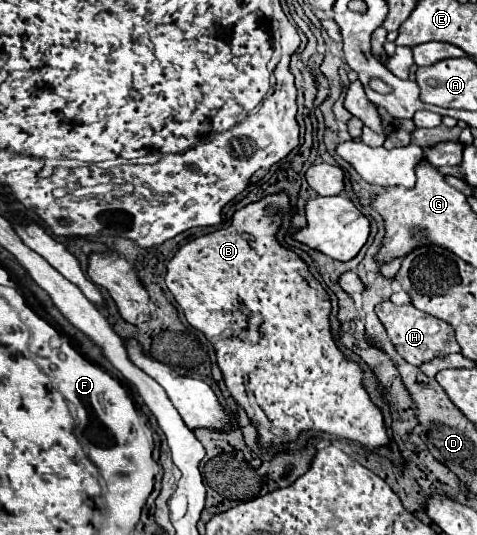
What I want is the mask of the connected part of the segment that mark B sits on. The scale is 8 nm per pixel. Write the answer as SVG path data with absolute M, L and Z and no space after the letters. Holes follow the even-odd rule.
M286 193L268 195L244 209L238 209L228 229L196 237L178 249L168 263L166 285L182 307L188 323L194 329L200 329L214 345L218 365L232 399L246 409L252 423L258 427L260 447L294 441L304 429L326 431L336 437L356 441L368 449L388 445L384 419L362 387L360 367L354 361L348 361L332 339L328 321L332 305L328 293L308 273L306 263L296 253L284 249L274 237L282 215L290 211ZM240 307L246 309L244 315L260 313L266 319L262 325L262 339L254 345L246 337L248 321L244 317L236 317L240 315Z

